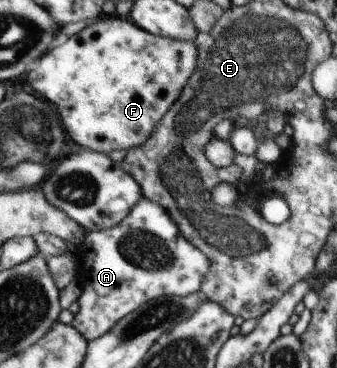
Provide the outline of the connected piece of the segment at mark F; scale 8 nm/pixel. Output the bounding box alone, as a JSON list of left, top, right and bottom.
[27,17,200,154]

